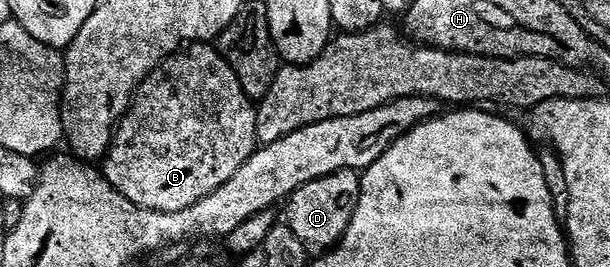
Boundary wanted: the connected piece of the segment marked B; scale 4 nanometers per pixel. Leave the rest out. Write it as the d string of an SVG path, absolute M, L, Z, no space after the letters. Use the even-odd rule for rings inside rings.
M198 43L186 46L183 53L170 55L141 82L129 110L117 124L113 143L103 160L103 174L136 207L159 213L179 213L179 209L187 209L215 193L215 189L227 185L258 146L254 100L244 92L240 76L218 48Z

